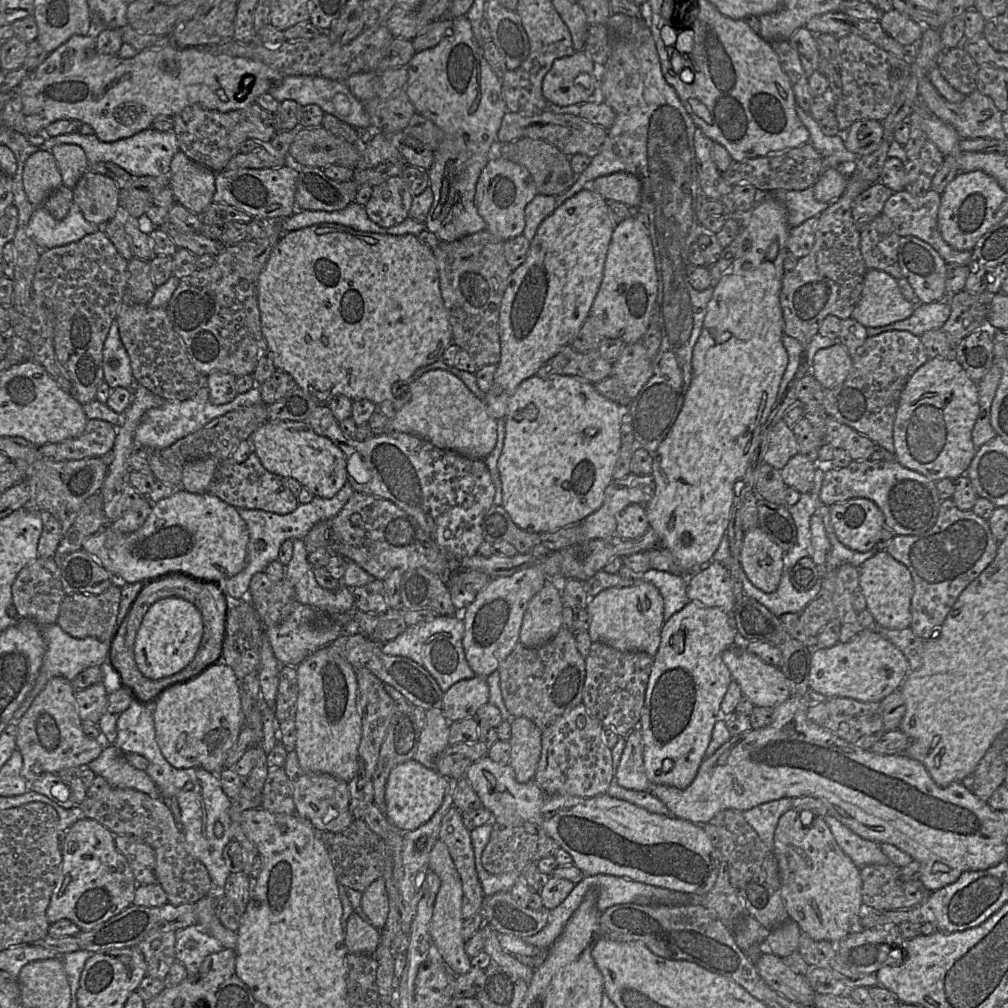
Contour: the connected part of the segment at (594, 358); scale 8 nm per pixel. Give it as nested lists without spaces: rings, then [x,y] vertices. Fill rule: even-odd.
[[[566,345],[541,366],[536,375],[541,378],[570,375],[597,383],[612,374],[613,362],[602,358],[597,351],[579,353]]]

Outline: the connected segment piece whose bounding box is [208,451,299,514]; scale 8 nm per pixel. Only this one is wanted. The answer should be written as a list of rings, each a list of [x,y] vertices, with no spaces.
[[[253,451],[242,463],[237,463],[231,458],[220,461],[214,479],[208,487],[208,492],[236,508],[260,509],[277,514],[288,514],[298,507],[299,502],[298,497],[288,487],[286,479],[266,470]]]

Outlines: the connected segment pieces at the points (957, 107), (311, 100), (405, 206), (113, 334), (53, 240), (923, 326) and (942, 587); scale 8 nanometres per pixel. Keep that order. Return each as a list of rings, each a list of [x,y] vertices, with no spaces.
[[[927,76],[921,78],[918,83],[918,94],[927,108],[939,119],[950,124],[955,128],[962,139],[990,138],[1005,139],[1002,126],[1002,114],[994,102],[986,95],[975,90],[959,103],[951,103],[943,98],[933,86]]]
[[[286,75],[281,84],[272,87],[268,93],[279,102],[293,100],[300,106],[309,104],[318,105],[324,113],[331,114],[354,128],[369,129],[372,127],[370,117],[364,109],[363,103],[354,97],[344,81],[320,76]]]
[[[394,176],[373,187],[365,210],[374,223],[390,228],[409,217],[413,198],[406,182],[401,177]]]
[[[118,322],[112,323],[104,345],[105,381],[112,388],[117,386],[136,389],[137,381],[133,376],[131,360],[124,345],[124,336]]]
[[[73,202],[68,215],[61,220],[55,219],[43,206],[36,207],[26,227],[39,249],[45,250],[79,241],[103,226],[86,220],[78,204]]]
[[[950,297],[943,301],[936,301],[928,304],[917,304],[911,316],[881,327],[868,327],[868,337],[891,330],[908,331],[920,337],[926,331],[940,329],[950,315]]]
[[[952,499],[941,502],[937,520],[927,532],[917,536],[893,536],[885,551],[904,564],[911,573],[913,596],[911,599],[911,623],[909,628],[916,636],[927,640],[938,631],[963,590],[994,560],[997,555],[998,545],[999,542],[994,538],[988,521],[972,510],[960,510]]]

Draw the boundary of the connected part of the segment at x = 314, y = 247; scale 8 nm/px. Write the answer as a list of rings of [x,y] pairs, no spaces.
[[[336,223],[315,224],[286,232],[272,251],[258,278],[258,306],[262,334],[272,353],[276,369],[290,374],[297,387],[310,395],[318,404],[326,404],[340,394],[352,401],[367,399],[376,405],[385,400],[393,400],[393,385],[396,382],[410,381],[409,379],[418,369],[441,360],[445,349],[452,343],[451,324],[440,291],[439,272],[433,250],[413,234],[398,236],[363,232]]]

